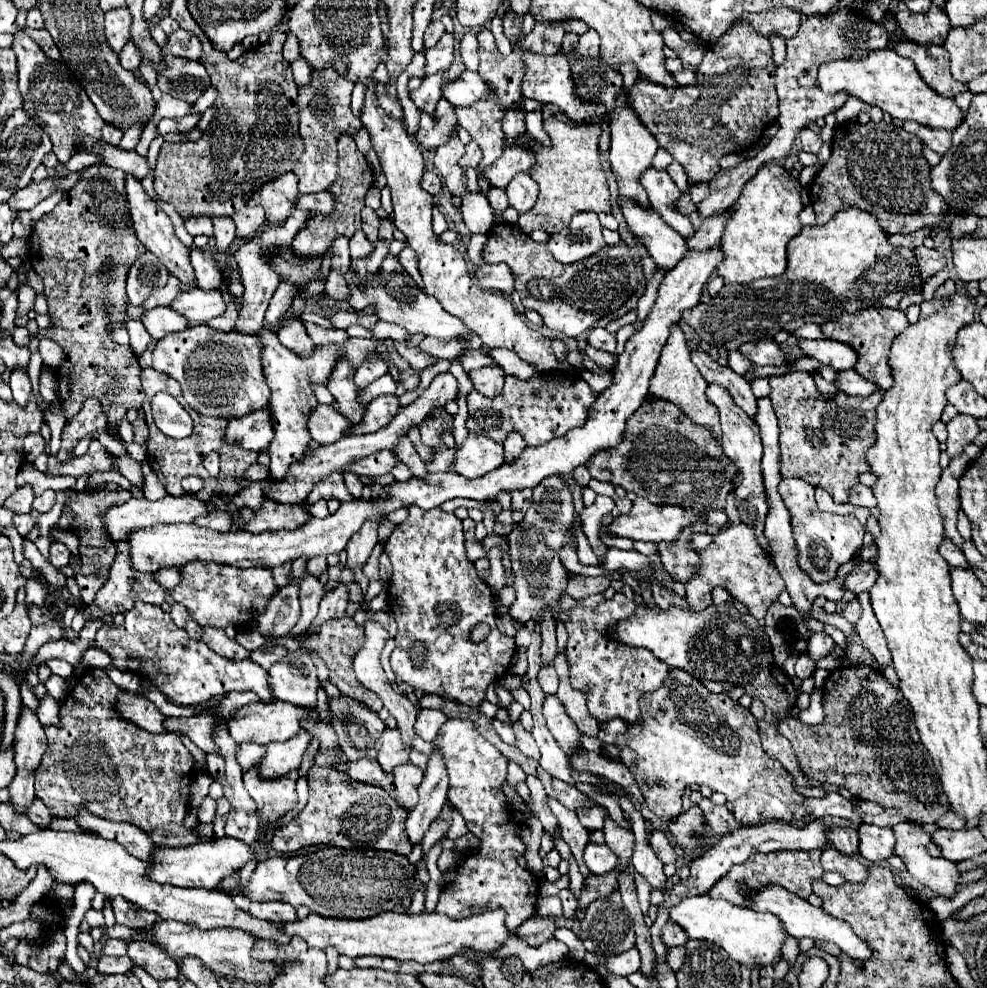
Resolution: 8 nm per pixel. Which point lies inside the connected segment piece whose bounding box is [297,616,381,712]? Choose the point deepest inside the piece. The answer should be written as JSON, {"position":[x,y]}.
{"position":[337,643]}

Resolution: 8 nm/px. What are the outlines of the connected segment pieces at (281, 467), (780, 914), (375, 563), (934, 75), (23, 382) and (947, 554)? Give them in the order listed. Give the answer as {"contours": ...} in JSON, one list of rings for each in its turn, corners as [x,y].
{"contours":[[[[261,328],[257,332],[257,336],[261,338],[263,350],[261,350],[261,362],[263,362],[263,374],[265,374],[265,382],[271,390],[271,398],[269,398],[269,412],[273,414],[273,442],[267,448],[267,454],[271,456],[271,474],[275,478],[283,478],[289,470],[289,466],[297,460],[301,460],[307,452],[307,444],[311,440],[309,432],[307,432],[307,420],[309,420],[309,410],[315,406],[315,394],[313,394],[313,384],[325,384],[329,380],[329,374],[333,374],[333,366],[337,366],[337,358],[345,358],[349,362],[349,366],[353,366],[353,372],[369,360],[371,354],[377,354],[381,358],[381,352],[377,350],[379,344],[385,344],[387,348],[387,356],[391,360],[391,364],[399,370],[401,374],[401,384],[405,388],[405,392],[413,392],[417,390],[421,378],[419,378],[419,370],[415,370],[405,358],[399,356],[399,352],[395,350],[395,342],[393,340],[363,340],[363,338],[349,338],[343,344],[325,344],[325,346],[315,346],[313,354],[309,358],[299,358],[297,354],[293,354],[289,348],[281,346],[281,342],[277,340],[275,332]]],[[[765,886],[761,892],[753,892],[751,894],[753,904],[749,906],[751,910],[757,912],[771,912],[773,916],[779,918],[779,922],[783,924],[783,930],[787,930],[789,936],[801,940],[801,938],[811,938],[811,940],[825,940],[825,942],[835,942],[845,954],[849,954],[851,958],[857,960],[869,960],[871,958],[871,948],[853,934],[851,926],[847,922],[841,922],[829,914],[825,914],[821,908],[811,906],[807,900],[791,894],[789,890],[781,888],[781,886]]],[[[379,542],[373,548],[373,552],[371,552],[371,556],[369,556],[367,564],[365,564],[365,574],[371,576],[371,578],[379,578],[379,556],[381,556],[381,552],[383,552],[383,544]]],[[[899,42],[895,46],[899,56],[905,56],[915,62],[923,82],[941,96],[955,98],[957,94],[967,92],[967,84],[957,82],[949,72],[949,54],[943,46],[919,46],[913,42]]],[[[13,370],[11,372],[11,380],[9,380],[9,386],[13,390],[13,400],[21,406],[27,404],[27,398],[31,394],[31,382],[29,382],[29,376],[25,370]]],[[[943,538],[941,546],[939,546],[939,554],[953,568],[967,568],[969,566],[967,560],[965,560],[965,556],[963,556],[963,552],[961,552],[961,548],[959,546],[953,546],[953,542],[949,542],[949,538]]]]}

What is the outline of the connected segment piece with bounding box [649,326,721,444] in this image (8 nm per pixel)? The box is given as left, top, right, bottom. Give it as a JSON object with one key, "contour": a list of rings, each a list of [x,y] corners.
{"contour":[[[673,326],[671,336],[669,336],[669,340],[667,340],[663,352],[661,352],[661,358],[659,358],[659,364],[655,368],[655,374],[651,378],[649,396],[673,402],[691,422],[695,422],[697,426],[705,426],[707,430],[711,430],[711,434],[715,436],[715,440],[721,444],[721,428],[719,428],[717,408],[707,400],[705,390],[707,390],[707,382],[701,376],[701,372],[697,370],[697,366],[691,362],[685,336],[683,336],[683,332],[681,332],[679,326]]]}

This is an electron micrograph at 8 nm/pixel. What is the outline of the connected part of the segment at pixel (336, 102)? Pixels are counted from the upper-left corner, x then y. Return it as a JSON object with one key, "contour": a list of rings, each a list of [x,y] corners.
{"contour":[[[323,70],[321,74],[313,72],[311,82],[299,86],[299,100],[297,100],[297,106],[301,106],[299,134],[303,138],[305,152],[299,158],[297,166],[293,168],[293,174],[299,180],[301,194],[327,190],[329,184],[337,178],[337,140],[343,132],[355,136],[355,132],[361,128],[359,118],[351,114],[351,92],[353,82],[341,78],[335,70]]]}

